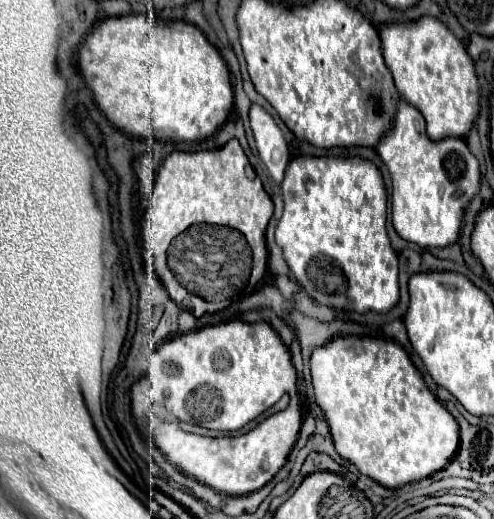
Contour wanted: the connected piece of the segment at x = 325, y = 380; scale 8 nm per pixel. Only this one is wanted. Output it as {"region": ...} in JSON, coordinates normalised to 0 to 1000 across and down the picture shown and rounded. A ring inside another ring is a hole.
{"region":[[[678,649],[630,684],[642,780],[654,788],[678,869],[735,915],[800,942],[893,908],[929,857],[929,819],[881,769],[820,672],[791,653]]]}

